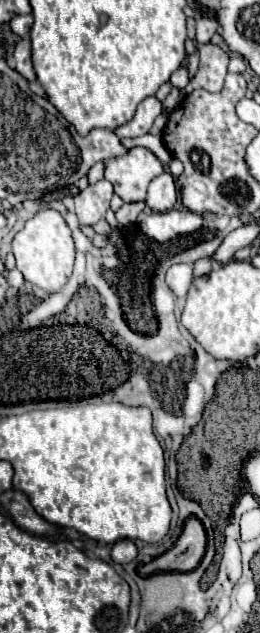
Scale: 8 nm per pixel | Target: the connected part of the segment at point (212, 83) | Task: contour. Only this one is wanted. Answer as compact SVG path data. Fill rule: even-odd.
M200 45L200 67L196 77L188 83L190 89L206 89L210 93L218 93L224 87L228 55L218 45Z

